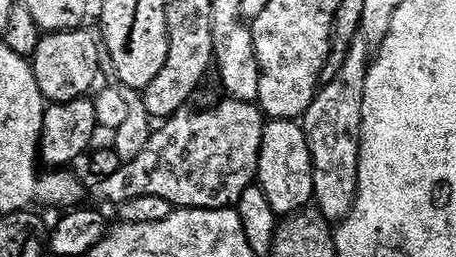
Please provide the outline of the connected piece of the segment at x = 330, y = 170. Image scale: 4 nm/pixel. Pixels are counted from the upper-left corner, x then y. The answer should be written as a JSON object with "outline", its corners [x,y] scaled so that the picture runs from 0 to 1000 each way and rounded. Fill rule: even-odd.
{"outline":[[[781,136],[768,191],[759,206],[757,237],[739,276],[737,304],[715,319],[693,366],[678,432],[660,463],[678,556],[682,630],[689,650],[689,759],[693,809],[713,837],[717,860],[741,868],[761,844],[781,774],[783,712],[787,708],[787,541],[789,494],[796,475],[792,416],[798,412],[800,307],[807,300],[814,241],[814,183],[792,136]]]}

